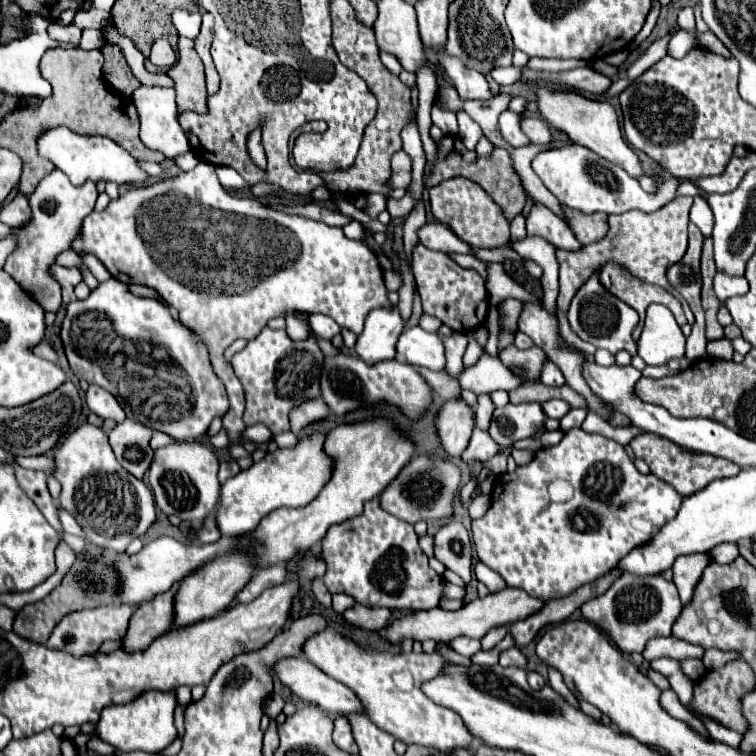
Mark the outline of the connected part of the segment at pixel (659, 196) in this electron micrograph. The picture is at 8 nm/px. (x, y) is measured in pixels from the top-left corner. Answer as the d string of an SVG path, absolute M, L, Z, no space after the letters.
M567 146L559 150L541 152L533 160L533 170L541 178L541 182L559 198L561 204L583 214L623 214L627 210L655 212L657 208L665 206L677 196L677 188L681 184L677 178L671 178L659 188L657 194L649 194L639 186L639 182L633 176L625 174L621 166L593 154L589 148L583 146Z

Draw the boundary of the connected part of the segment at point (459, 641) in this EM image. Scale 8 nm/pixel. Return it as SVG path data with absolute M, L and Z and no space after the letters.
M467 636L455 638L455 640L451 642L451 646L453 646L455 652L459 652L459 654L463 654L463 656L473 656L475 652L481 650L479 640L473 640L473 638L467 638Z

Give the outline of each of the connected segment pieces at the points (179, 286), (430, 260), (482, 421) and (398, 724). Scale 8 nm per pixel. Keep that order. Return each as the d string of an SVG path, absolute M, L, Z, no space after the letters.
M199 162L191 172L163 178L153 186L133 186L117 200L111 200L103 212L91 212L71 242L75 254L93 254L99 258L109 274L123 284L145 284L155 288L179 312L179 320L205 336L209 346L211 364L215 374L223 380L231 402L223 418L223 430L231 444L241 444L245 432L243 410L245 392L231 364L223 352L237 338L255 338L271 318L285 316L285 312L325 314L331 316L341 328L355 334L363 332L367 314L379 306L391 306L387 288L383 284L381 266L373 252L363 244L349 240L341 228L327 226L297 214L273 210L255 198L235 198L225 192L217 180L215 166Z
M417 244L413 248L413 274L425 314L439 318L445 326L461 334L479 328L485 322L489 310L489 298L485 280L477 274L477 270L459 266L445 252L435 252L425 248L423 244Z
M487 394L479 396L479 404L477 404L477 410L475 410L475 422L477 422L477 426L481 426L483 430L487 430L493 410L495 410L495 406L493 406L491 396L487 396Z
M327 626L325 630L307 638L303 644L303 654L319 670L351 688L369 720L381 726L381 730L405 742L407 746L421 744L437 748L441 752L453 752L455 748L471 748L471 744L475 744L475 738L469 734L469 730L463 726L461 718L453 710L437 706L421 692L421 682L437 676L447 664L443 656L415 652L377 652L355 644L347 636L339 634L333 626Z

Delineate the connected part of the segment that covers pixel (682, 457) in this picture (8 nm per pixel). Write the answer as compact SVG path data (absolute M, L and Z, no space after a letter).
M641 434L637 438L633 438L629 442L633 454L641 460L647 462L647 466L651 468L651 472L661 478L663 482L669 482L669 486L673 486L683 498L687 498L689 494L695 494L699 490L703 490L709 482L717 480L717 478L727 478L737 474L741 468L735 462L717 458L717 456L709 456L709 454L693 454L693 452L685 452L681 450L677 444L657 436L657 434Z

